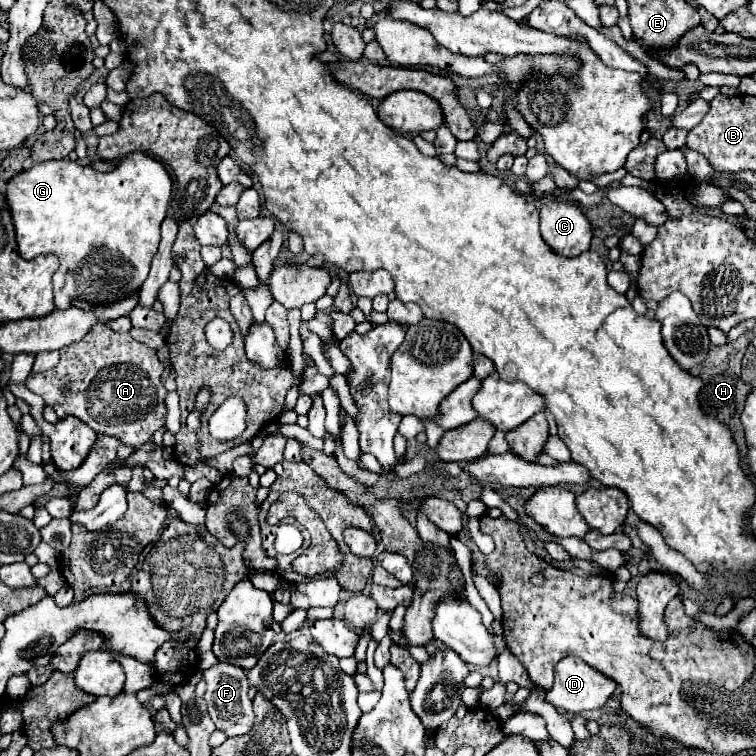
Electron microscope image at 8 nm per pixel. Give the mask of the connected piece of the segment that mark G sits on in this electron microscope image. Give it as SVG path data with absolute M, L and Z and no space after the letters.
M134 152L112 172L96 172L90 166L80 166L72 160L32 164L32 168L22 170L8 180L4 196L14 220L18 254L26 260L38 254L58 256L60 268L52 276L54 304L58 310L66 310L72 306L72 300L114 304L140 290L160 244L160 224L166 218L170 192L172 178L166 168L152 156Z

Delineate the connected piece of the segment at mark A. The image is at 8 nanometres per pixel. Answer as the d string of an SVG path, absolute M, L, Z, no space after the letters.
M96 324L86 332L86 336L80 342L74 342L60 350L60 362L52 370L32 374L26 380L26 386L44 398L48 406L52 406L58 414L58 418L64 416L76 416L82 422L86 422L94 432L98 434L110 434L124 442L126 446L132 446L134 450L142 448L142 444L148 444L152 434L160 430L166 424L166 396L168 390L160 382L162 376L162 362L158 360L156 352L150 350L146 344L140 344L132 340L130 334L116 334L104 324Z

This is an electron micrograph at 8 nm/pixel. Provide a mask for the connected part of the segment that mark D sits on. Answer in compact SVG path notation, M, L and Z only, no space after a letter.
M568 656L568 658L558 662L558 666L554 670L554 686L546 692L546 700L558 710L582 712L582 710L602 708L606 704L606 700L612 696L614 690L616 690L616 682L614 680L610 680L602 672L594 670L592 666L588 666L584 660Z

